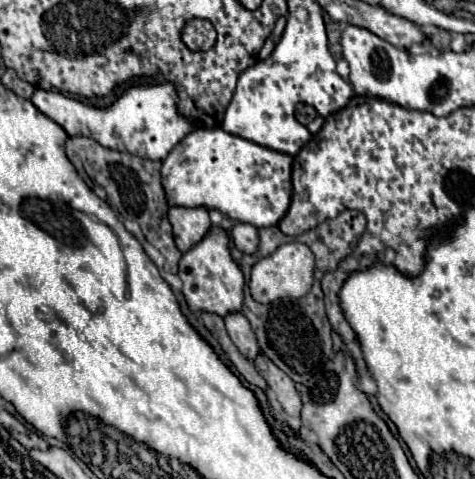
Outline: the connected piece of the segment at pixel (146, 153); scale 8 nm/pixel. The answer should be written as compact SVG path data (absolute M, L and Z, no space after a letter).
M170 83L160 85L138 85L130 87L114 105L108 109L96 109L84 105L72 97L62 95L60 91L36 89L32 103L52 121L56 121L70 137L90 137L102 147L114 151L128 151L144 159L164 159L174 145L182 141L192 131L192 123L186 121L176 111L176 89Z

